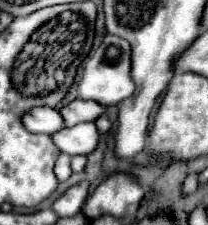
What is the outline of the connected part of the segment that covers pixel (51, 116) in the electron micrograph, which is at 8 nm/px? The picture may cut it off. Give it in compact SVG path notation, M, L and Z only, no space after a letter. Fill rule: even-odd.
M35 106L27 110L21 116L21 122L29 132L41 132L41 134L53 134L63 128L61 114L49 106Z

